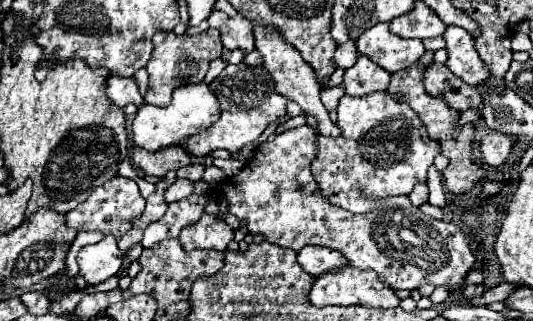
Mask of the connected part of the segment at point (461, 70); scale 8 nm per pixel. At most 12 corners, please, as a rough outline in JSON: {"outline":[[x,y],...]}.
{"outline":[[447,25],[447,67],[465,83],[483,83],[481,63],[469,33]]}

